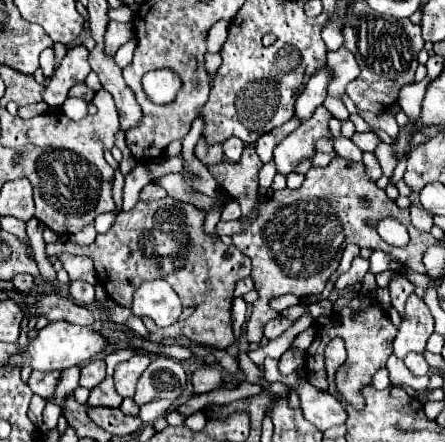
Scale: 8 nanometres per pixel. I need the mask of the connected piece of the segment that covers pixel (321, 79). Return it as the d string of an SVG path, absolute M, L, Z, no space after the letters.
M322 69L316 71L312 75L312 79L306 83L306 89L302 91L302 95L296 99L296 119L300 121L308 121L314 111L324 103L326 99L326 89L330 83L330 71Z

